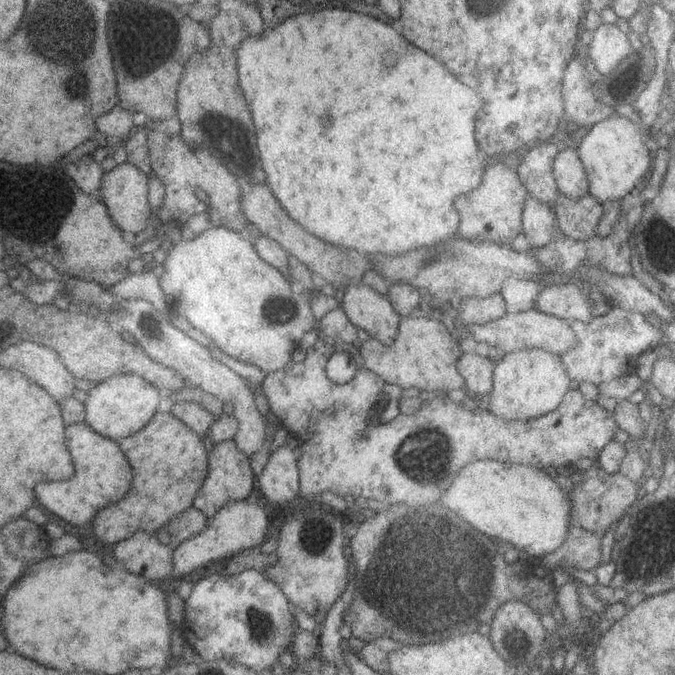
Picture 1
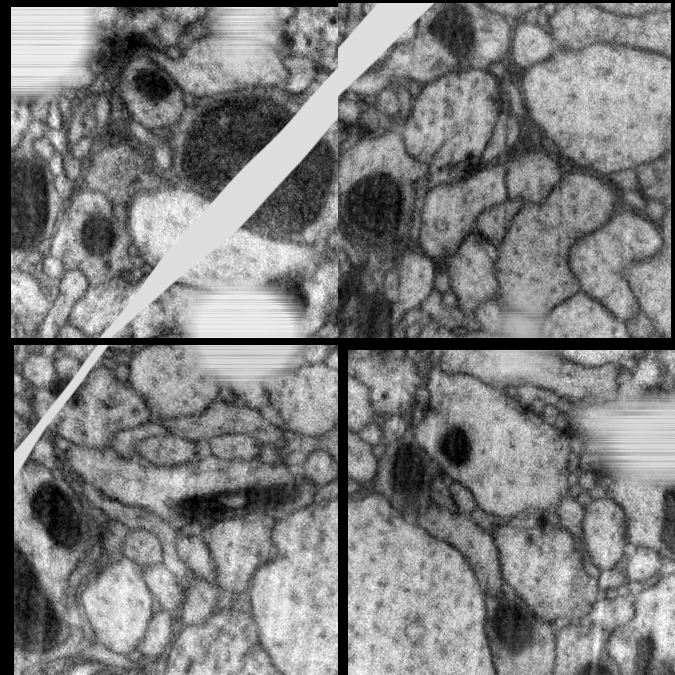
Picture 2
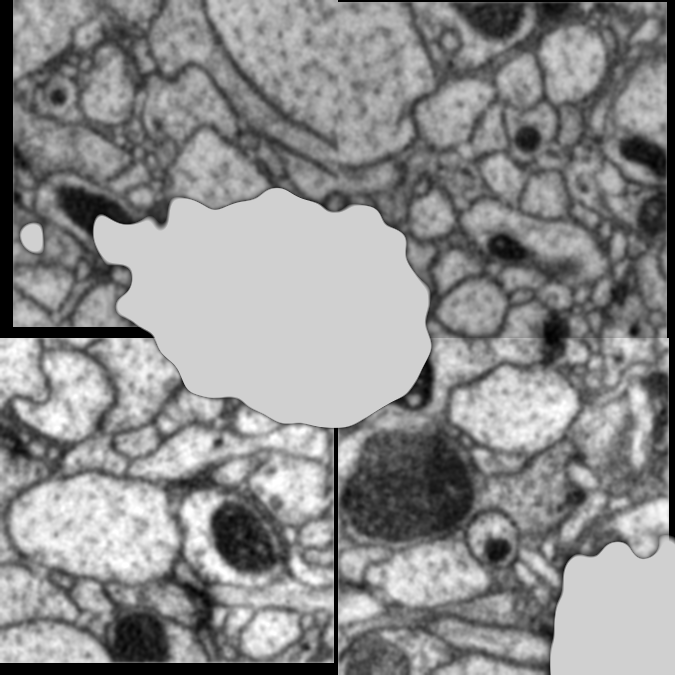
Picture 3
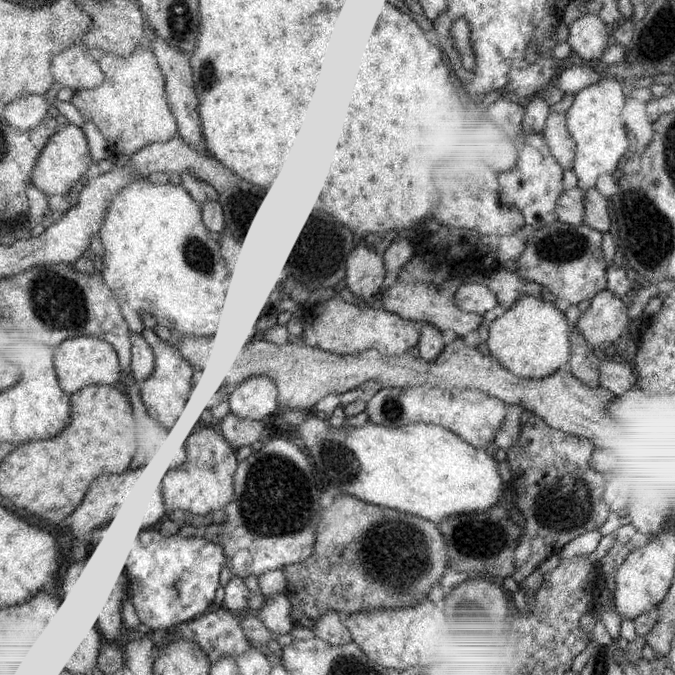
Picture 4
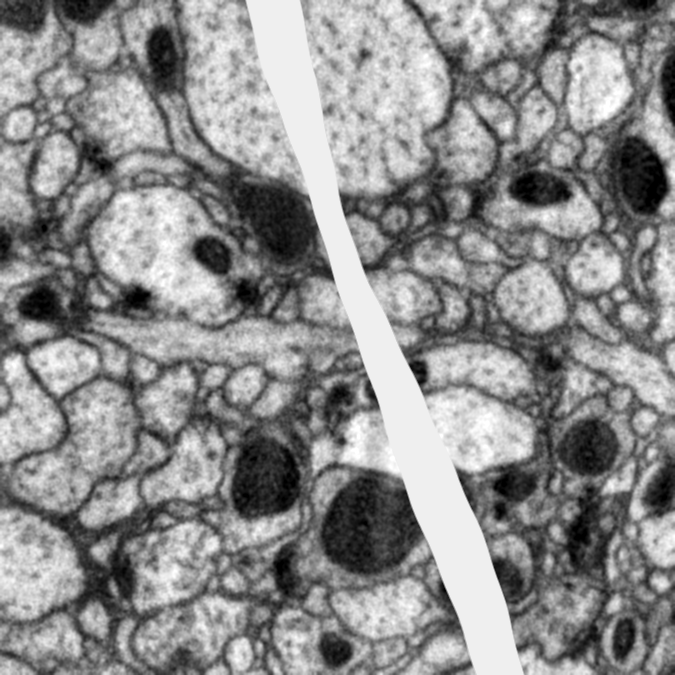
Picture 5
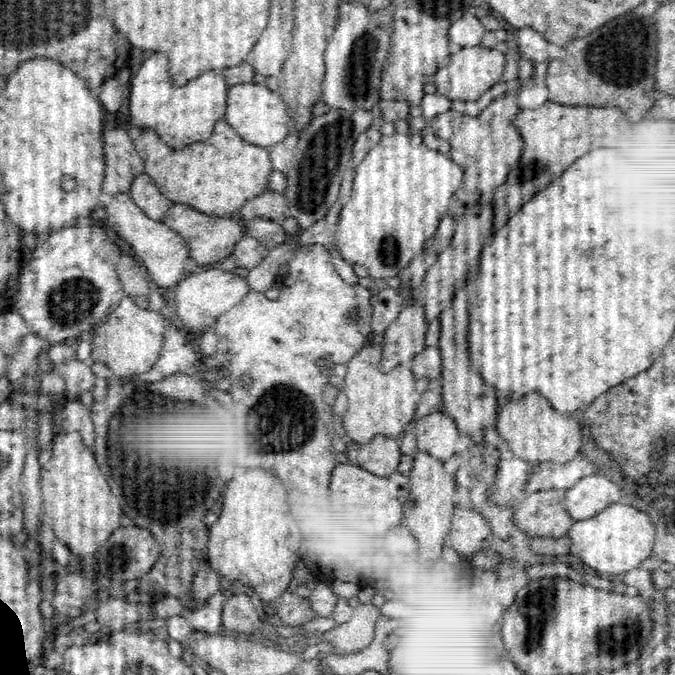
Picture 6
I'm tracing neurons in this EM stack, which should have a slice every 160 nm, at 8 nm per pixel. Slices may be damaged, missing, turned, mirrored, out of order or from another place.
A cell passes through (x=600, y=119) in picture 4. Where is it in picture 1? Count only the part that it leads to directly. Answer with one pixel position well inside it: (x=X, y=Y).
(x=613, y=152)

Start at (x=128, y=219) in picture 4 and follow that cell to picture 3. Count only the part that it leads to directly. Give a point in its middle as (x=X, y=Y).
(x=219, y=191)

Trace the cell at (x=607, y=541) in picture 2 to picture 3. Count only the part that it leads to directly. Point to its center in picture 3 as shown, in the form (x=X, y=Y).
(x=109, y=92)

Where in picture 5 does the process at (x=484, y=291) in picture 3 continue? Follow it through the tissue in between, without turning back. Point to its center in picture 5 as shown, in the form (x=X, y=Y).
(x=531, y=301)

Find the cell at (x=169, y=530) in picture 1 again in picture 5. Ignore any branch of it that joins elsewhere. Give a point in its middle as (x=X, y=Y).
(x=153, y=452)

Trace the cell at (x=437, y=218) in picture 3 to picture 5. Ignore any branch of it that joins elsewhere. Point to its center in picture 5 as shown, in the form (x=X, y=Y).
(x=473, y=247)

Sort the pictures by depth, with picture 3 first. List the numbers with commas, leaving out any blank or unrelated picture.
3, 6, 1, 2, 5, 4

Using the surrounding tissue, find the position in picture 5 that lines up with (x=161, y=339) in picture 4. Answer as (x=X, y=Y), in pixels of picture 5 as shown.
(x=148, y=335)

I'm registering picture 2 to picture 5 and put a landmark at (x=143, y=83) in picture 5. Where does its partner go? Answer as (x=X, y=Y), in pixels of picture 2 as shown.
(x=537, y=616)

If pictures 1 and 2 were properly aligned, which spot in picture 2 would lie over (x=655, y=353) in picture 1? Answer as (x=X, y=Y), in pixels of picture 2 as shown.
(x=41, y=389)

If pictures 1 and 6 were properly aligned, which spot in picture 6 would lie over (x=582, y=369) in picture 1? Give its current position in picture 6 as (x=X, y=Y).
(x=407, y=549)

